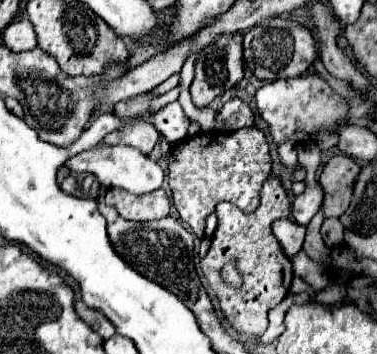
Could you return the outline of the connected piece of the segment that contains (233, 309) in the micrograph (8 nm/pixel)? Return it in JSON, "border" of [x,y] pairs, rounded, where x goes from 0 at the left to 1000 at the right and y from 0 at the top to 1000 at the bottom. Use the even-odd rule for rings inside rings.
{"border":[[[711,497],[695,531],[695,571],[668,605],[647,605],[610,571],[584,571],[573,582],[578,644],[562,667],[557,712],[546,718],[546,729],[536,729],[536,768],[546,774],[557,814],[568,814],[568,831],[578,836],[594,893],[631,938],[695,946],[711,921],[711,876],[737,864],[769,825],[769,802],[780,785],[775,746],[716,644],[732,616],[764,616],[769,582],[775,576],[764,542],[737,497]],[[610,734],[626,740],[631,768],[647,785],[647,802],[637,814],[615,814],[589,791],[589,751]]]}

